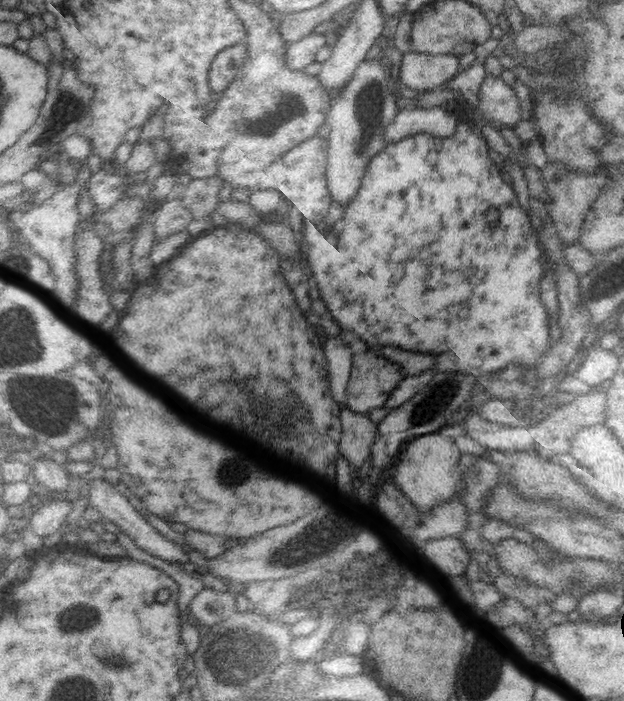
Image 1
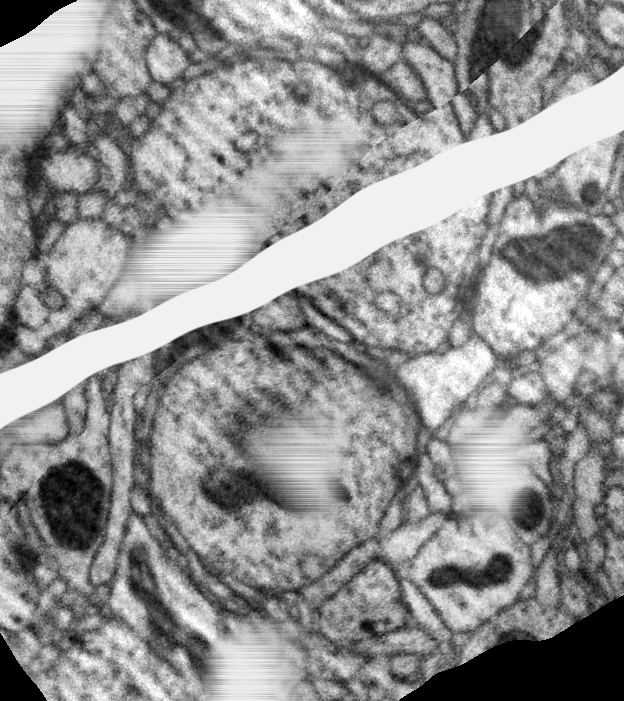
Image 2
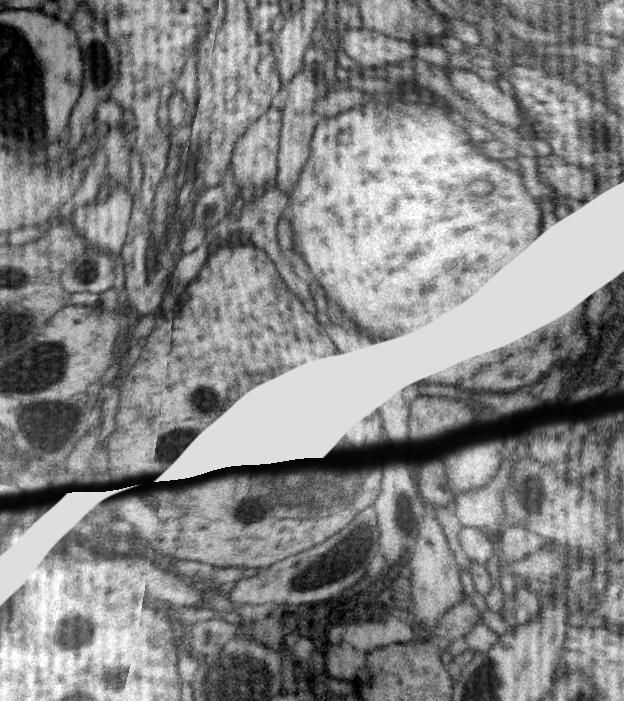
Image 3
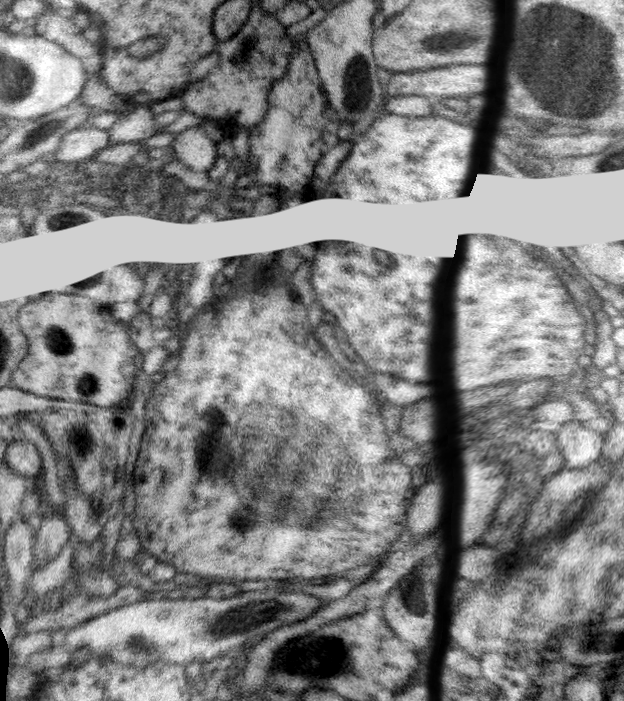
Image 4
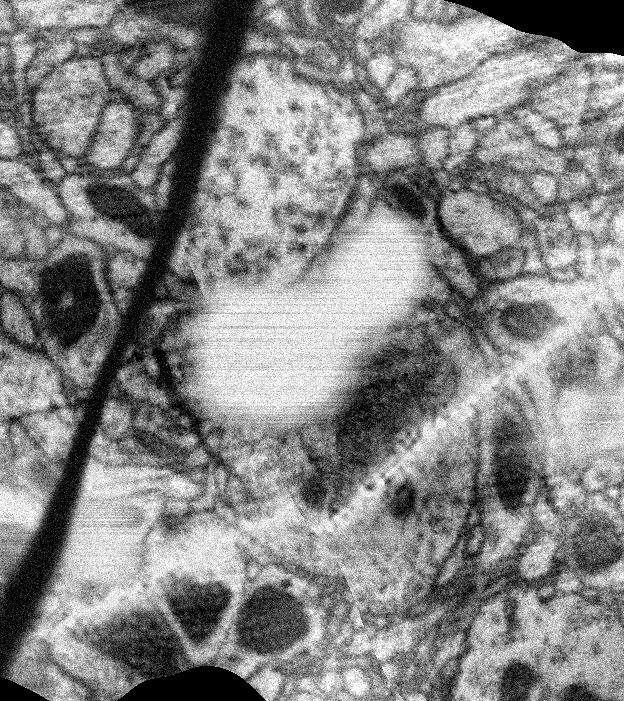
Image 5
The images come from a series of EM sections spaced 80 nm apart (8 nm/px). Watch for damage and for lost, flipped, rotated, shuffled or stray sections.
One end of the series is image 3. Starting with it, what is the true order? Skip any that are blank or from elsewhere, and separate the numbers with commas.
3, 1, 5, 4, 2

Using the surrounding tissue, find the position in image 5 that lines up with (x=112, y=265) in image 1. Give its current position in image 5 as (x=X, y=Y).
(x=163, y=444)

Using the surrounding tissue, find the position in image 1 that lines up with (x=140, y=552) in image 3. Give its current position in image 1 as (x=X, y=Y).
(x=132, y=550)

